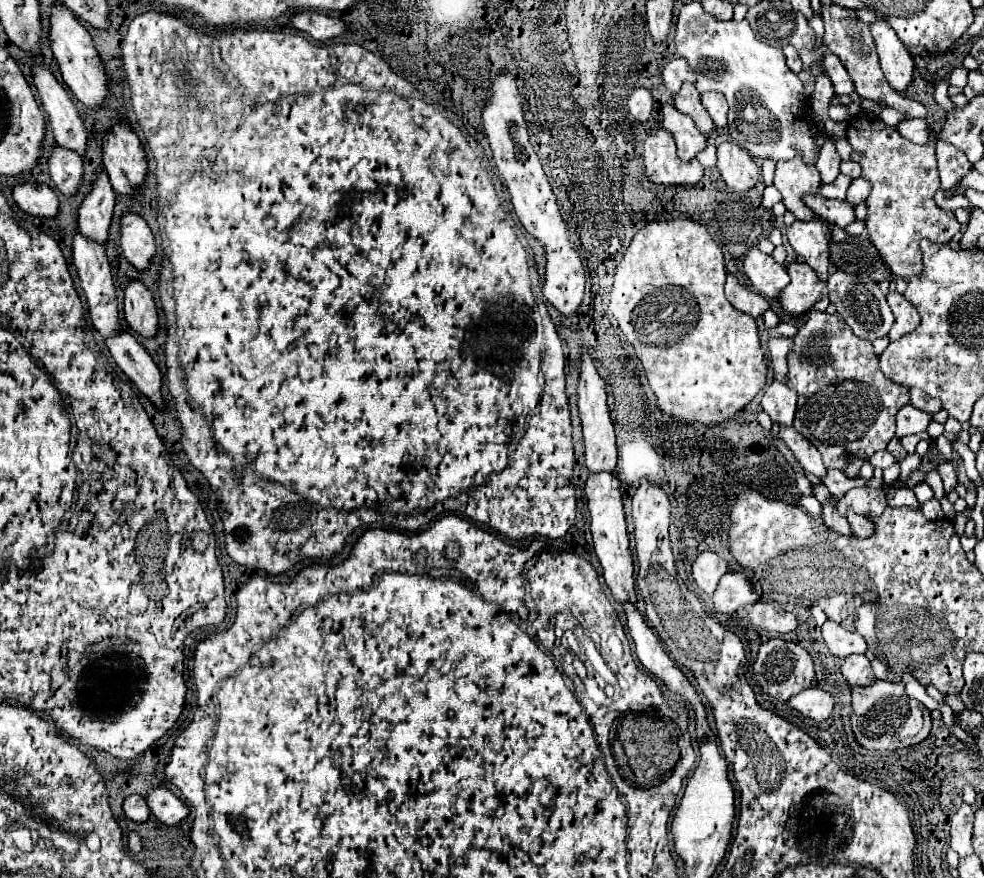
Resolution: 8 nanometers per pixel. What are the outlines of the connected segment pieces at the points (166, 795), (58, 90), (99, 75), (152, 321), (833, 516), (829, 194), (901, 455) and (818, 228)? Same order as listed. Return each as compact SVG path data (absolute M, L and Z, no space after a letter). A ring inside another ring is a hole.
M153 788L147 796L147 804L151 812L165 824L165 826L177 826L189 816L189 808L167 788Z
M35 62L33 78L35 78L35 86L39 90L43 108L49 114L49 122L51 122L57 144L63 148L75 150L79 156L85 156L87 130L83 126L83 120L81 120L73 100L63 90L63 86L55 80L51 70L47 66L43 66L41 62Z
M55 4L53 12L51 12L51 48L53 54L59 62L61 74L65 84L73 90L73 94L77 96L79 102L83 102L87 108L95 108L101 110L107 96L109 96L109 76L107 70L101 62L99 52L93 46L93 40L89 36L89 32L77 22L77 18L63 6L63 4Z
M137 280L125 288L125 320L133 332L143 338L155 338L159 330L159 310L153 294Z
M831 496L827 502L821 504L821 508L823 508L823 522L827 528L835 530L837 534L845 534L845 536L853 534L847 518L837 512L837 496Z
M839 174L831 184L821 186L821 190L819 190L819 192L821 192L825 198L845 200L845 192L847 192L849 184L851 184L851 178L849 178L849 176L845 176L845 174Z
M895 436L889 442L887 450L897 459L898 462L904 460L908 455L900 440Z
M813 214L813 218L807 222L795 220L787 228L789 244L817 272L821 280L827 280L829 238L831 238L831 222L827 222L817 214Z

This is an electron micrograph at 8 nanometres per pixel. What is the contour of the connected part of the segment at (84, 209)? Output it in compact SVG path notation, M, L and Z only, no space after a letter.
M99 170L91 192L79 208L79 232L95 244L105 244L109 238L113 206L115 192L109 184L107 174Z

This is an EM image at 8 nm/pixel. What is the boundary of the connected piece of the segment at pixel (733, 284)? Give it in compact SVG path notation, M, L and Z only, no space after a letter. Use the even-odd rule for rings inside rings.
M727 274L725 296L737 310L741 310L741 312L745 312L745 314L749 314L753 318L763 316L763 312L769 308L767 298L747 290L747 286L741 284L741 280L737 276L733 276L733 274Z

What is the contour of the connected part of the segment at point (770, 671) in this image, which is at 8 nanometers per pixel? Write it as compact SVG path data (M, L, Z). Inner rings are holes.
M781 638L767 640L765 644L761 644L757 660L753 664L753 672L755 672L755 678L761 684L763 692L781 700L781 702L787 702L797 692L809 688L813 684L813 678L815 678L813 660L811 660L809 652L805 648L795 646L793 642L787 642Z

